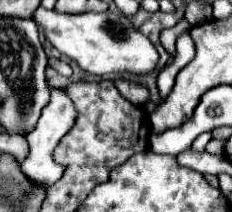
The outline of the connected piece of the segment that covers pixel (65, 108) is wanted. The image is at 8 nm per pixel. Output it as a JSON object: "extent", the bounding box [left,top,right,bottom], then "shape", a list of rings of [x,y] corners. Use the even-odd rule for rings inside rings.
{"extent":[21,89,77,185],"shape":[[[51,89],[51,99],[49,103],[43,107],[43,115],[37,123],[37,127],[27,133],[27,141],[29,141],[29,157],[21,163],[23,173],[37,185],[49,185],[55,183],[57,179],[63,177],[65,167],[53,161],[53,149],[57,147],[57,143],[61,141],[61,137],[75,125],[77,121],[77,111],[73,107],[73,101],[67,97],[67,93],[63,89]]]}

